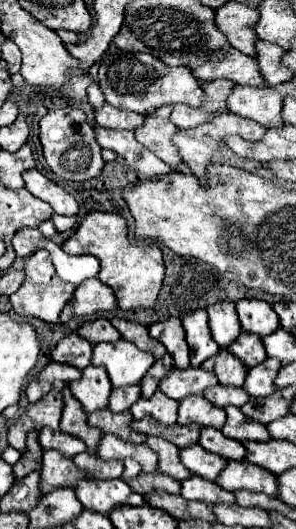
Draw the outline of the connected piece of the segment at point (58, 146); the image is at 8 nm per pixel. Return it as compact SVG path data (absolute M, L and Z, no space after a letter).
M63 107L49 111L39 121L39 139L43 145L43 155L51 171L69 181L87 181L103 171L105 161L101 159L101 147L95 139L95 131L87 121L87 115L79 107Z

